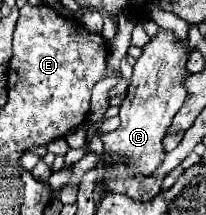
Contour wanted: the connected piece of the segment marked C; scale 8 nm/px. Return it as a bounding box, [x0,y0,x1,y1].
[100,30,188,176]

